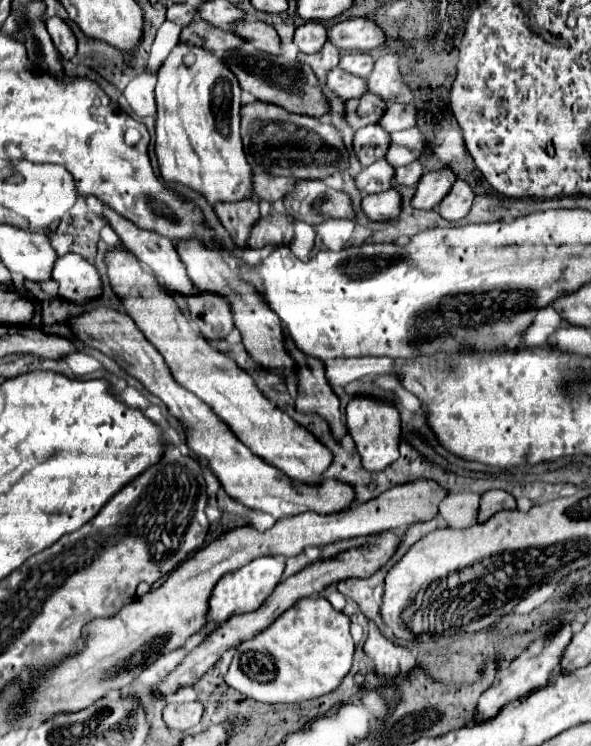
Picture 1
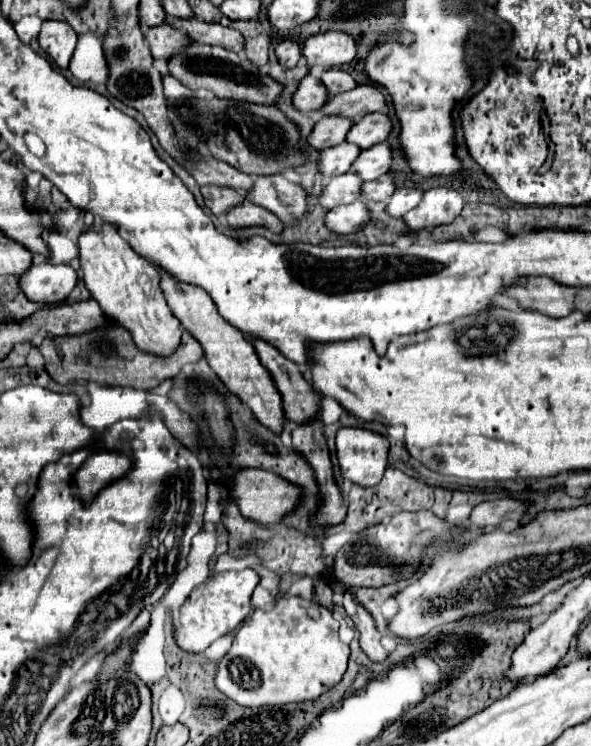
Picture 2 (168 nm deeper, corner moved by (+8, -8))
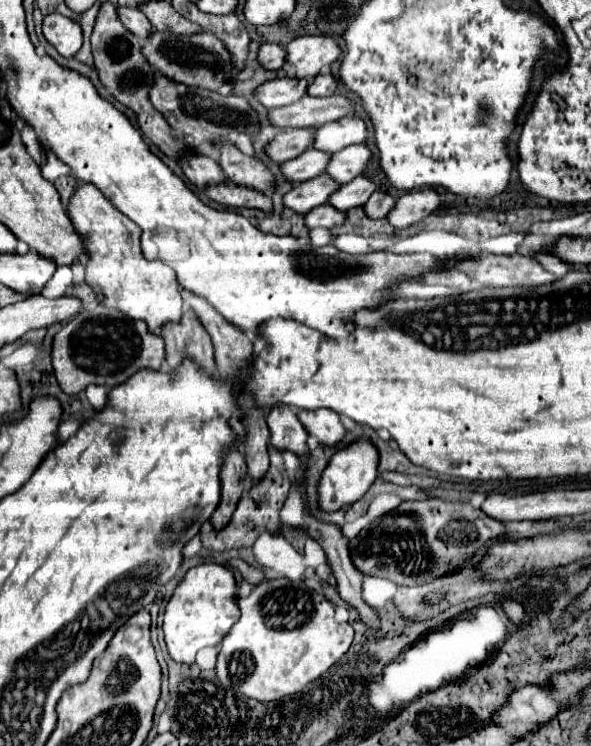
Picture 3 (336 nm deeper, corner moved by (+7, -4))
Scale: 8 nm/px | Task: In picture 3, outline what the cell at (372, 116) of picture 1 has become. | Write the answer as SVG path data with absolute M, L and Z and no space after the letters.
M287 128L277 134L277 138L267 144L267 154L275 162L287 162L301 156L307 148L311 148L315 140L317 128Z

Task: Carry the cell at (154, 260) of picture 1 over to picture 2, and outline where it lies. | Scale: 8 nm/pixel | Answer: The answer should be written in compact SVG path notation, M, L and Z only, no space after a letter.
M160 270L160 276L162 276L160 286L164 290L166 302L170 304L174 316L182 322L182 326L202 344L204 358L208 360L208 364L216 372L216 376L222 378L222 382L226 384L226 388L230 392L234 392L244 404L250 406L250 410L254 412L258 422L262 422L274 434L282 434L282 430L284 430L282 396L278 394L270 372L262 366L262 362L254 350L254 344L248 342L246 336L242 336L242 332L238 332L238 328L234 328L232 324L222 320L222 316L218 316L216 304L210 300L210 296L206 296L206 292L202 292L202 288L194 288L190 284L176 282L172 276L168 276L162 270Z

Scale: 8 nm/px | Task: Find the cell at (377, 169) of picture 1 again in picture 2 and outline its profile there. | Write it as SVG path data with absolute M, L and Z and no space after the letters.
M346 172L342 176L334 176L318 196L318 204L326 210L332 210L340 204L350 204L360 194L362 180L356 176L356 172Z

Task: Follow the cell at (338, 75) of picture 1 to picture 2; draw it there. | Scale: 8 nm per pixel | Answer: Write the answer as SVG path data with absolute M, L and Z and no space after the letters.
M306 74L306 76L300 80L300 84L298 84L298 88L296 88L294 96L292 96L292 104L294 104L300 112L308 114L308 116L314 118L314 120L318 120L318 118L322 116L318 110L324 106L326 100L328 100L326 88L320 84L320 80L316 80L316 78L310 76L310 74Z

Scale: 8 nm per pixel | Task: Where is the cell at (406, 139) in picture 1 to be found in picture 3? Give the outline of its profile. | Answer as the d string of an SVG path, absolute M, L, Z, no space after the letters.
M367 144L347 146L341 152L333 154L333 160L327 168L327 174L331 178L339 180L339 184L347 184L349 180L353 180L355 176L361 176L367 170L371 158L373 158L373 154L371 154Z

